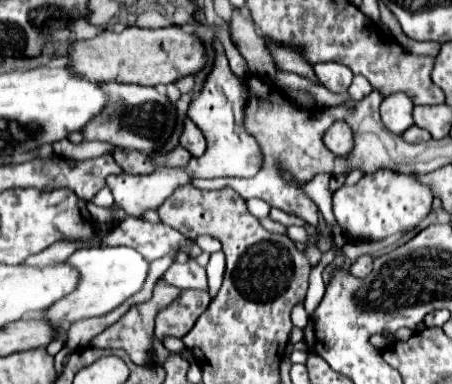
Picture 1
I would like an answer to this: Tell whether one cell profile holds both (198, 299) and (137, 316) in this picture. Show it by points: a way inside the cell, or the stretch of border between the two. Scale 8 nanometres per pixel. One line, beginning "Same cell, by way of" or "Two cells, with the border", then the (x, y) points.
Two cells, with the border (154, 336), (155, 321), (158, 314), (162, 310), (165, 310), (165, 308), (167, 308), (169, 305), (176, 303), (178, 299), (182, 297), (182, 290)

